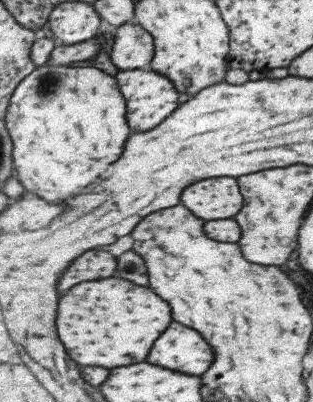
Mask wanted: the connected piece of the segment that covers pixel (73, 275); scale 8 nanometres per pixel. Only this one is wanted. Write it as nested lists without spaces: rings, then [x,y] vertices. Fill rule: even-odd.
[[[84,251],[82,255],[76,257],[76,261],[72,261],[72,265],[68,265],[68,269],[64,269],[64,273],[60,275],[60,281],[56,283],[56,291],[66,291],[72,285],[80,283],[80,281],[90,281],[90,279],[104,279],[110,277],[114,271],[114,257],[106,251]]]

